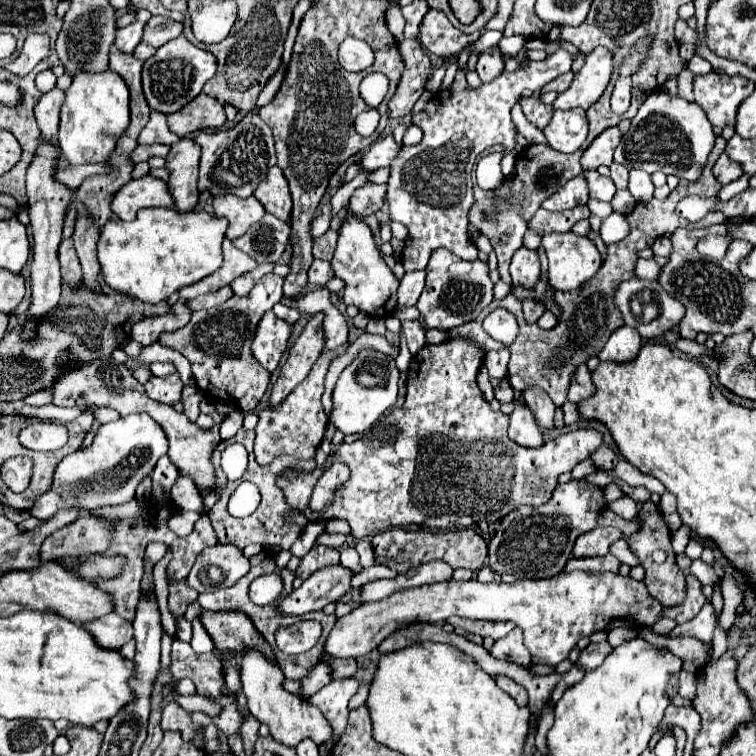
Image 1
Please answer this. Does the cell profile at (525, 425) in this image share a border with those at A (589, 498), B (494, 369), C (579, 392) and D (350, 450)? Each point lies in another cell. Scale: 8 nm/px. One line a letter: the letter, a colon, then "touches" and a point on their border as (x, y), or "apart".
A: apart
B: apart
C: apart
D: touches (527, 447)

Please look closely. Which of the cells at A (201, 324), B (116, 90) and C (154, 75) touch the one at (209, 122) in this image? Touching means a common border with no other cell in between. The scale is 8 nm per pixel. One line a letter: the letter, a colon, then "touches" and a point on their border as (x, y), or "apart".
A: apart
B: apart
C: touches (185, 104)

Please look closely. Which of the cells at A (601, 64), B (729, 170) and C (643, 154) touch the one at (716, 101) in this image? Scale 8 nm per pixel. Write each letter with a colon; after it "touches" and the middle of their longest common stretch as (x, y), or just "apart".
A: apart
B: apart
C: touches (704, 113)

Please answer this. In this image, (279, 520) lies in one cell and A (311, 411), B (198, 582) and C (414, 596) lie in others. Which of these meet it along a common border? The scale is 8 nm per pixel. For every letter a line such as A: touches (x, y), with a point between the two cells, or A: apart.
A: touches (275, 457)
B: touches (232, 544)
C: apart

